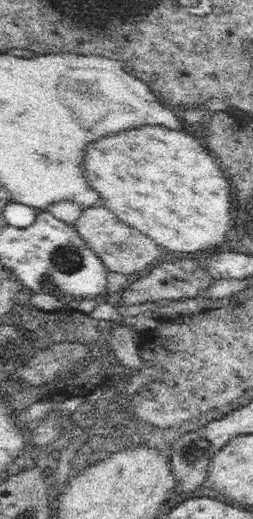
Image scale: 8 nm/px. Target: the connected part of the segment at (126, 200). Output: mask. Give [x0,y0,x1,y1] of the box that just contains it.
[87,125,233,252]

